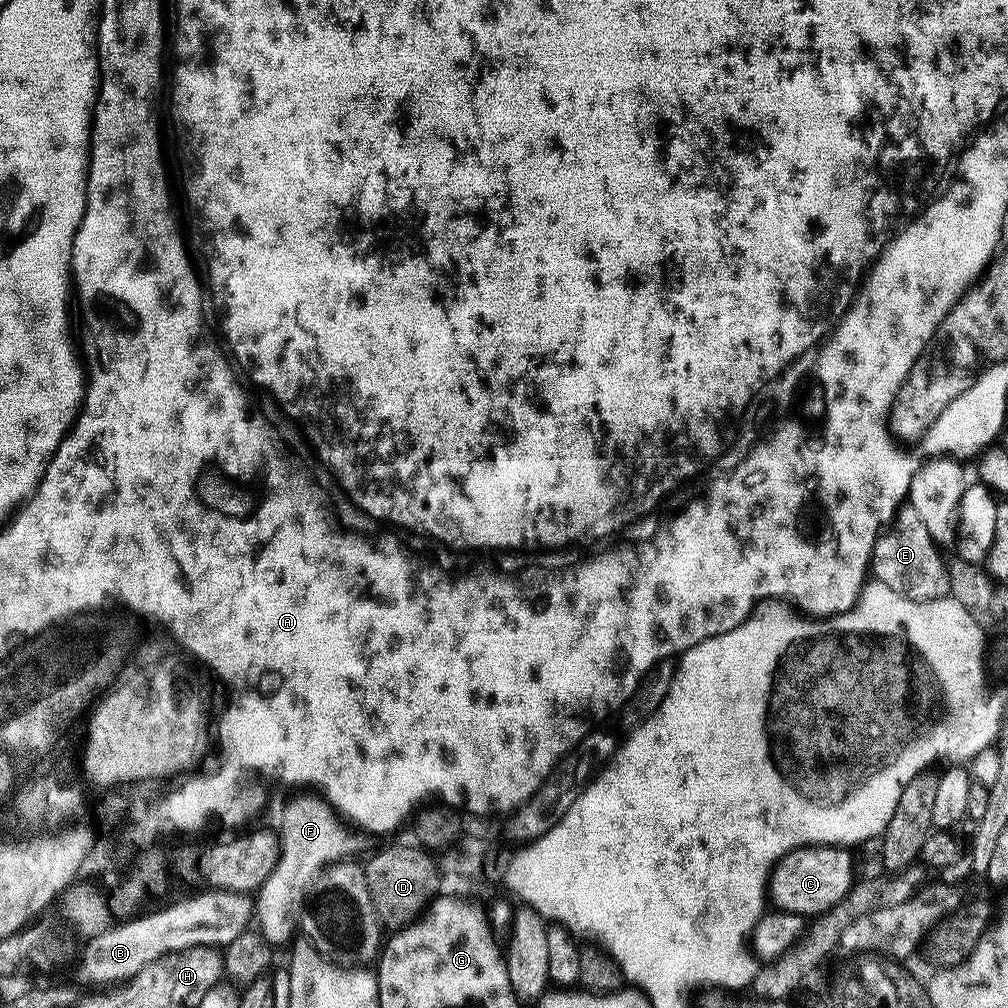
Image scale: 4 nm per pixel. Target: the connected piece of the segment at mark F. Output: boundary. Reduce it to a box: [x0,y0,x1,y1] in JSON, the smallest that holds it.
[254,794,373,946]

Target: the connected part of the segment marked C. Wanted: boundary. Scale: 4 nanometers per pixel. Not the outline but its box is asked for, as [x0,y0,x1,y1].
[770,844,854,918]

